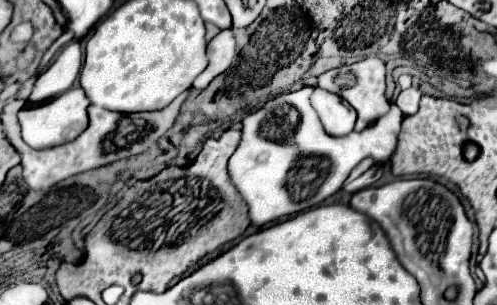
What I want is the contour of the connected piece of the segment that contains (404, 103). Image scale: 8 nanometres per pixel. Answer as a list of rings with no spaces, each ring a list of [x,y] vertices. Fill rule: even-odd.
[[[408,88],[408,90],[402,90],[400,94],[398,94],[398,98],[396,98],[396,106],[402,110],[402,114],[404,116],[412,116],[412,114],[416,114],[418,112],[418,102],[420,102],[420,96],[422,96],[422,92],[418,90],[418,88]]]

